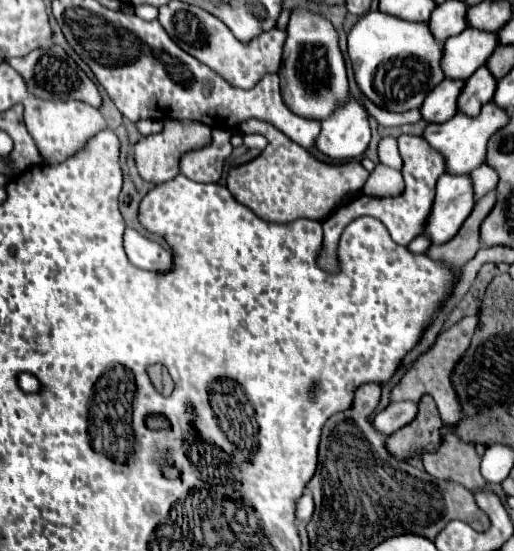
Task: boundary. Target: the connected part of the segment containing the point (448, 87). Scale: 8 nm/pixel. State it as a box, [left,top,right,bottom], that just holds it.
[421,79,465,123]

